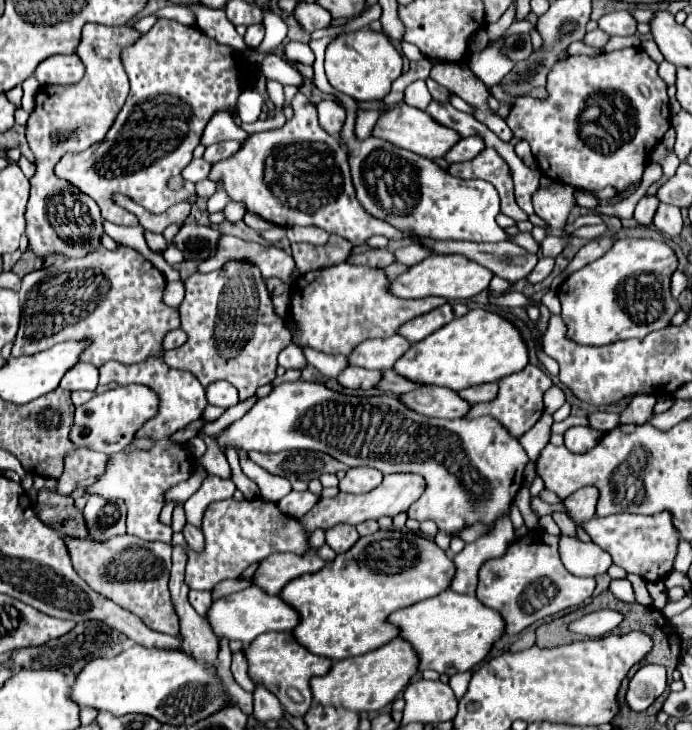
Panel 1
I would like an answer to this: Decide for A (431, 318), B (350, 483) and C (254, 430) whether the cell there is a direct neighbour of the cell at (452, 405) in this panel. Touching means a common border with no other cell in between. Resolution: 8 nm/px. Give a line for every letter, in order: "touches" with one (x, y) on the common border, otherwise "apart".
A: apart
B: apart
C: touches (426, 414)

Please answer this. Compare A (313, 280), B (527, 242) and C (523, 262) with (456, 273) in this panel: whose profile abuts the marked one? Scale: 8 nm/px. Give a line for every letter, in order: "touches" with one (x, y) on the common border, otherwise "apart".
A: touches (414, 298)
B: apart
C: touches (467, 258)

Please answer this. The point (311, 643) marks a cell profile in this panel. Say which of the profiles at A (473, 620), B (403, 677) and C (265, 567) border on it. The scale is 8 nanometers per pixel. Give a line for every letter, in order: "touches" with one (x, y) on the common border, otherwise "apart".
A: touches (409, 605)
B: touches (367, 652)
C: touches (301, 575)

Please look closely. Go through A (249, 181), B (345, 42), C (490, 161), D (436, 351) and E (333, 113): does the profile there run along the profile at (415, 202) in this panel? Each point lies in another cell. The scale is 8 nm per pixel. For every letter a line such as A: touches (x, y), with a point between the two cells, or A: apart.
A: touches (357, 197)
B: touches (327, 76)
C: touches (478, 179)
D: apart
E: touches (345, 117)

